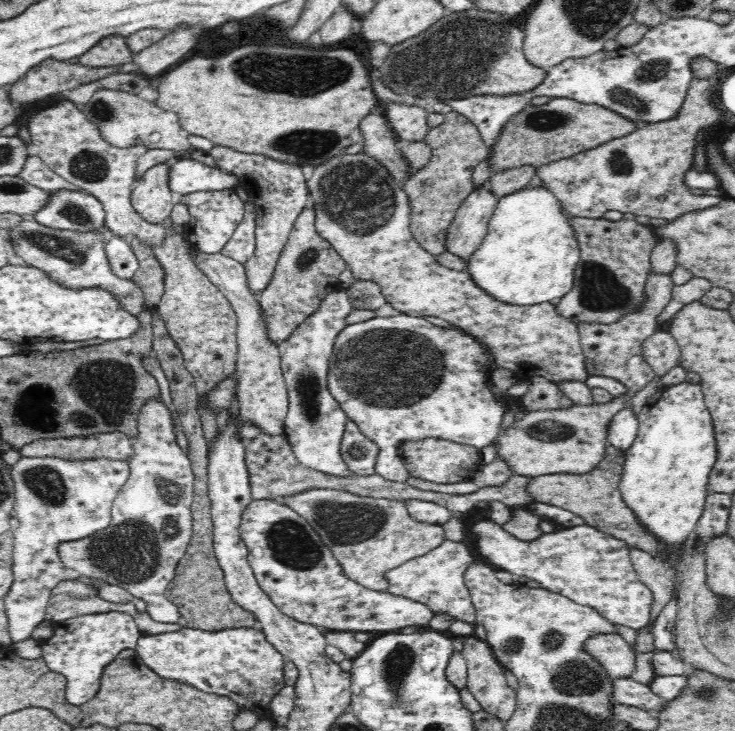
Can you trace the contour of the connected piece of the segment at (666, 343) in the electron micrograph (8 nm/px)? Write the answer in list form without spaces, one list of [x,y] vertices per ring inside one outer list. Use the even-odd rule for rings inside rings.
[[[658,330],[643,343],[643,357],[654,369],[655,376],[664,376],[678,365],[680,347],[669,331]]]

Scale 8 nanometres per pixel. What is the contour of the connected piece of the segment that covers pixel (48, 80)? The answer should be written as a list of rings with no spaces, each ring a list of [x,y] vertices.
[[[47,58],[47,61],[44,61],[40,66],[32,67],[32,70],[24,78],[20,78],[20,81],[10,86],[8,88],[9,96],[13,103],[25,109],[27,105],[40,102],[47,97],[56,96],[58,93],[75,90],[78,86],[86,85],[93,81],[100,81],[117,73],[138,72],[138,70],[138,66],[135,66],[133,62],[119,68],[116,66],[110,66],[110,68],[90,68],[79,63],[59,62],[54,58]]]

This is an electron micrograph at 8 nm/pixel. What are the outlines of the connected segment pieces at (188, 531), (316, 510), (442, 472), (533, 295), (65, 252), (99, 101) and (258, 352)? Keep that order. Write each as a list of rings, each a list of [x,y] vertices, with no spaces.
[[[148,399],[137,420],[136,443],[134,454],[127,460],[130,474],[112,505],[110,526],[90,537],[73,542],[64,542],[59,546],[58,555],[61,564],[67,569],[75,570],[78,577],[98,580],[128,590],[136,598],[146,603],[146,613],[158,623],[177,624],[180,614],[176,606],[167,599],[166,591],[175,578],[175,571],[180,560],[185,556],[192,538],[193,484],[195,475],[191,460],[187,457],[174,433],[172,414],[160,399]]]
[[[304,488],[294,496],[280,496],[276,501],[304,517],[319,534],[320,541],[330,547],[344,575],[367,590],[387,591],[390,585],[384,574],[388,570],[427,554],[446,540],[442,525],[416,521],[400,501],[331,488]]]
[[[426,438],[426,440],[405,442],[400,446],[404,466],[414,478],[422,478],[436,484],[454,484],[465,481],[470,473],[481,468],[480,449],[449,440]]]
[[[530,187],[499,198],[489,229],[478,250],[467,259],[466,271],[472,281],[492,297],[512,305],[555,304],[573,287],[574,271],[579,264],[579,244],[570,215],[547,187]]]
[[[24,219],[18,225],[5,229],[4,234],[10,242],[11,254],[20,257],[31,267],[46,271],[52,281],[70,289],[84,287],[106,289],[114,294],[116,299],[119,298],[122,307],[130,314],[137,315],[145,310],[143,292],[138,283],[133,279],[122,279],[110,269],[110,261],[105,251],[105,243],[110,235],[108,227],[88,232],[58,230],[44,226],[33,219]]]
[[[96,90],[94,96],[84,106],[84,114],[88,120],[100,130],[105,142],[118,148],[144,146],[147,149],[166,149],[183,154],[190,159],[190,145],[186,134],[179,123],[178,115],[159,108],[155,102],[150,102],[134,94],[109,90]]]
[[[191,249],[190,255],[196,265],[206,273],[206,276],[217,286],[217,289],[231,302],[237,316],[237,344],[235,378],[237,385],[235,396],[239,406],[239,422],[256,425],[260,433],[268,435],[282,435],[285,432],[284,421],[287,415],[289,400],[288,391],[281,369],[281,352],[270,337],[264,321],[264,311],[260,307],[258,295],[248,286],[245,266],[232,257],[221,252],[204,254],[199,250]]]

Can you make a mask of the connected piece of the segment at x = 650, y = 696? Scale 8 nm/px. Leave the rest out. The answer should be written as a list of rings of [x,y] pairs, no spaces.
[[[620,678],[613,682],[612,699],[618,704],[634,706],[651,713],[664,710],[666,701],[654,694],[648,685],[639,684],[632,678]]]

